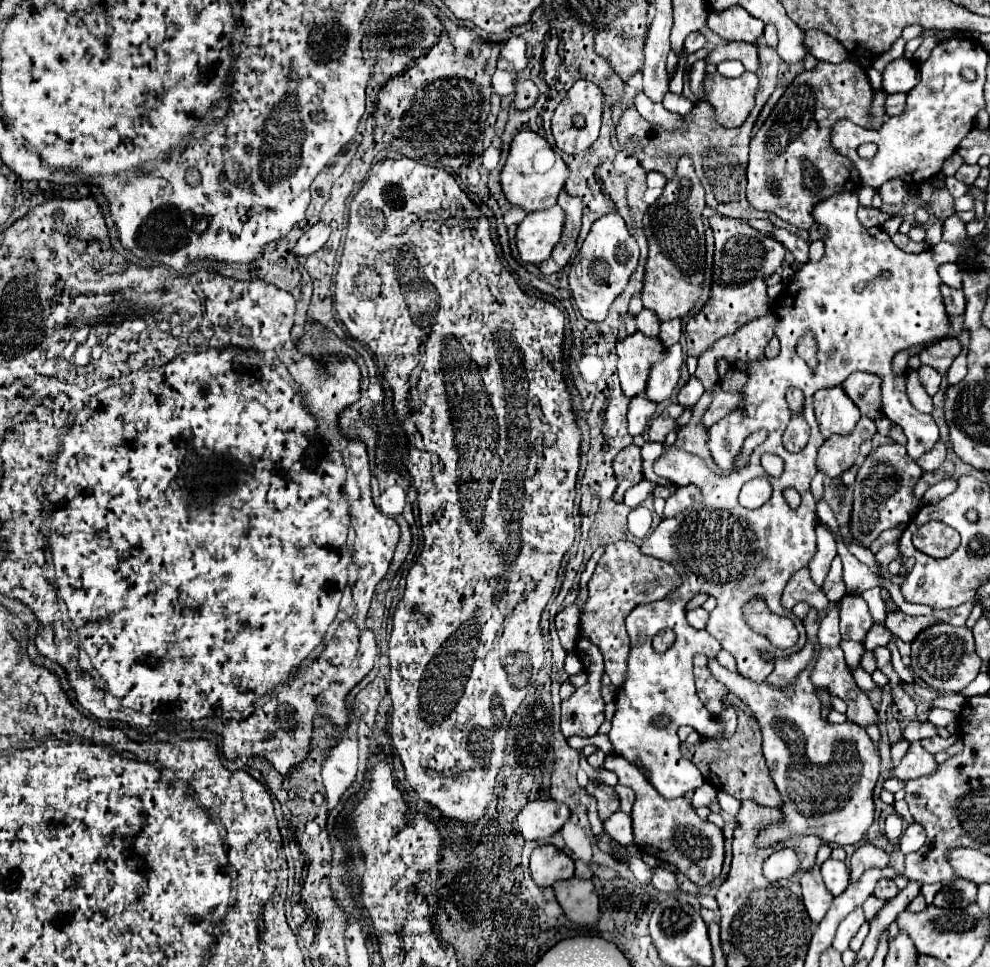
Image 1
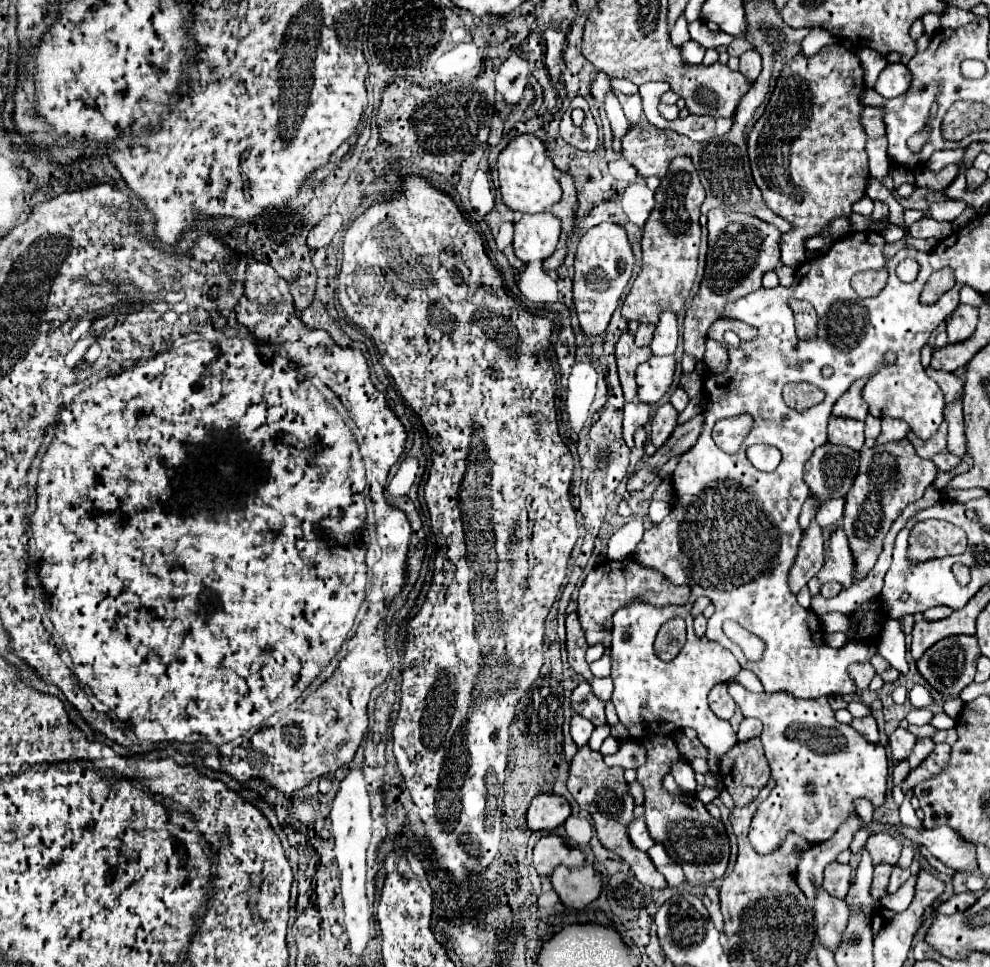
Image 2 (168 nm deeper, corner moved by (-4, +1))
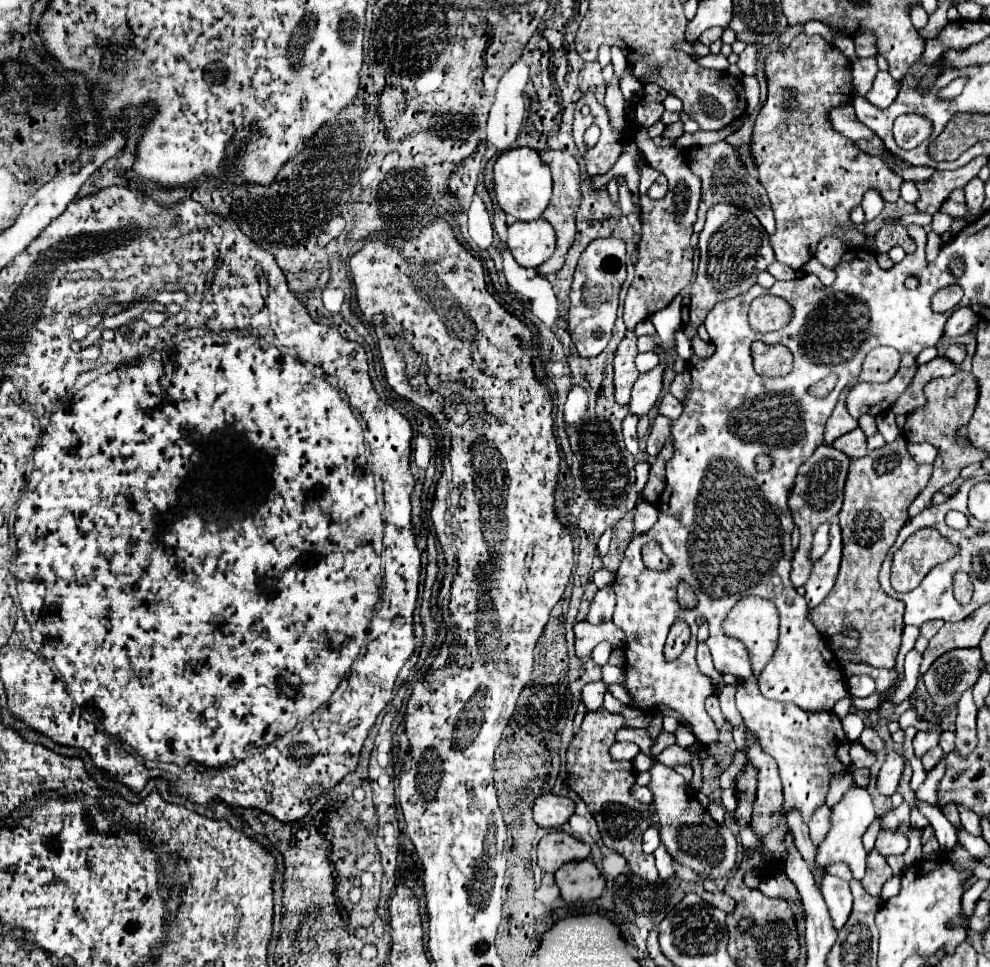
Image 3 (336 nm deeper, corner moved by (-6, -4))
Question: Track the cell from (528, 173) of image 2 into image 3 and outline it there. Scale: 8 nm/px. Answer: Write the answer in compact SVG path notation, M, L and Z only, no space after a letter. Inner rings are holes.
M516 147L502 153L494 165L494 189L496 199L506 215L516 217L518 221L540 219L552 197L552 175L550 167L542 161L536 149Z

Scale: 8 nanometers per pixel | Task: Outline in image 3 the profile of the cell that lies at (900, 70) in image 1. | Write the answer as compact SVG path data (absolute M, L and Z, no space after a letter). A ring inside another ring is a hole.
M880 71L874 79L872 89L866 93L866 97L872 101L872 105L884 109L894 103L894 99L898 97L898 91L900 91L900 83L892 79L888 71Z

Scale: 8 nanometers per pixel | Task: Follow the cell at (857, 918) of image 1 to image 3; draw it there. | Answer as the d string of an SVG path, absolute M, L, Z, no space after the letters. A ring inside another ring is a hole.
M878 819L866 829L866 833L864 833L864 849L870 853L872 851L872 847L874 847L874 841L876 841L876 835L880 833L880 823L878 823Z

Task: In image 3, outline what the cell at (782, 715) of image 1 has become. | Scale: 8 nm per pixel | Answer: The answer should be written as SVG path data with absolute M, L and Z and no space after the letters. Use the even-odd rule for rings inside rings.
M738 681L736 707L744 717L744 723L754 735L758 735L764 751L778 763L784 803L780 815L796 811L804 823L810 823L812 815L826 803L830 779L852 767L850 741L842 729L840 719L832 711L804 711L792 703L768 703L756 687L756 681Z

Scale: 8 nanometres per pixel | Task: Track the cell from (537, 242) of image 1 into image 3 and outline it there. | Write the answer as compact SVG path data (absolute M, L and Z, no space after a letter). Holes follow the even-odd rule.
M546 219L516 221L508 227L508 251L522 267L540 267L556 249L556 235Z

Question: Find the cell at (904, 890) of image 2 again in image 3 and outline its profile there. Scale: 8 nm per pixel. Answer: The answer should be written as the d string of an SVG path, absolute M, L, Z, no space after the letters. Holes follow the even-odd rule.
M892 877L892 879L884 885L884 889L882 889L882 899L888 901L890 897L894 897L894 895L898 895L898 893L900 893L900 879L898 879L898 877Z

